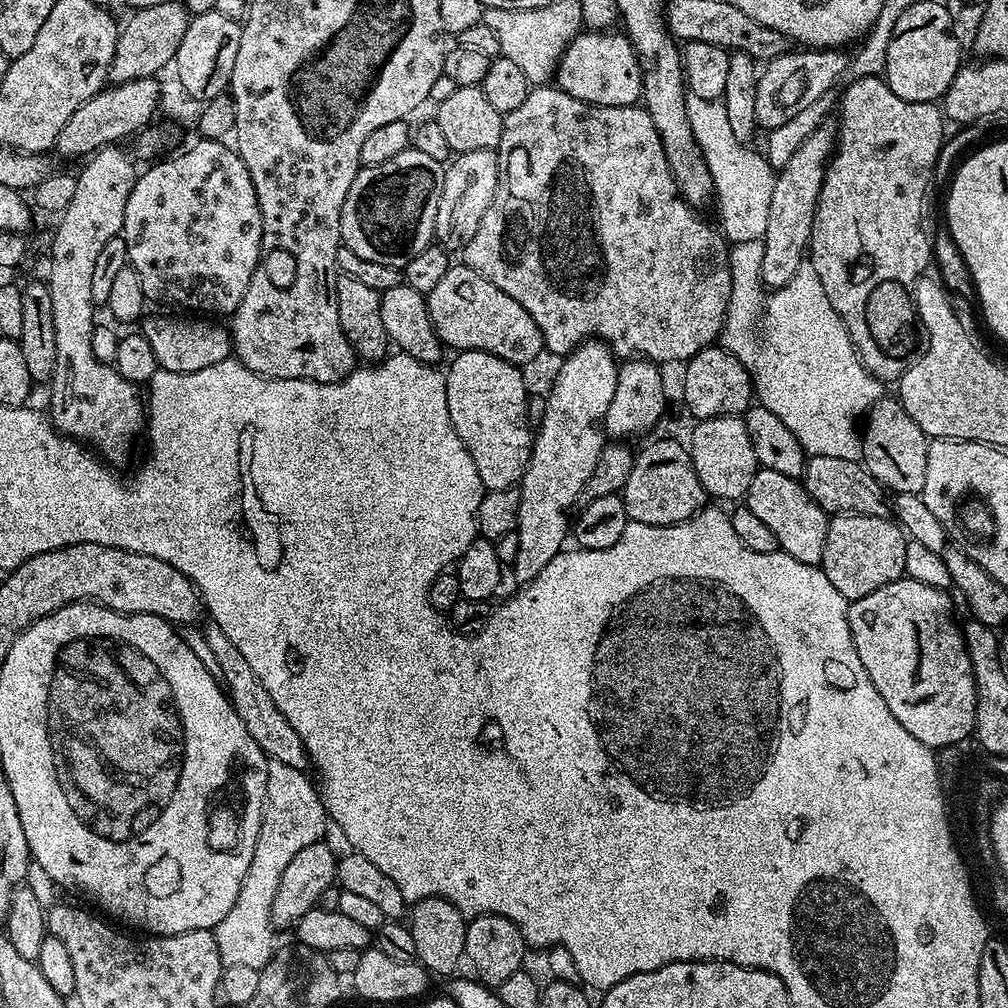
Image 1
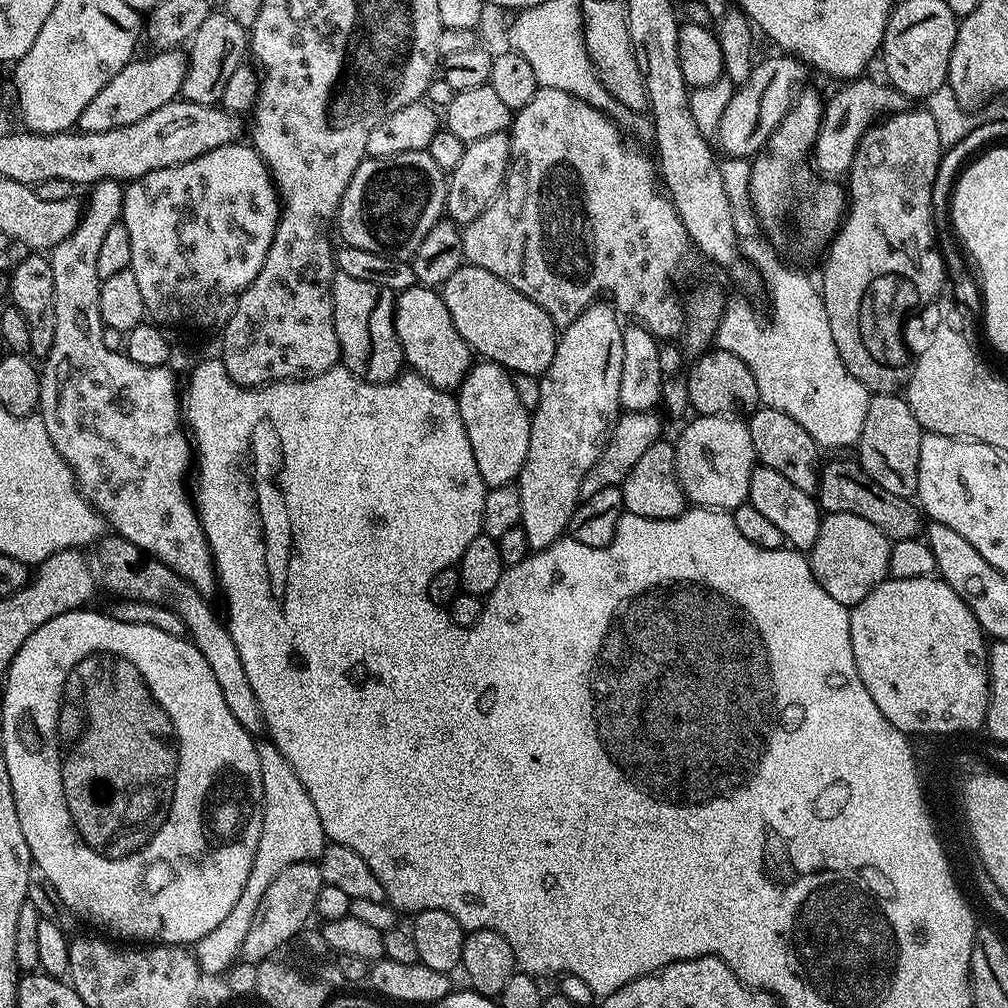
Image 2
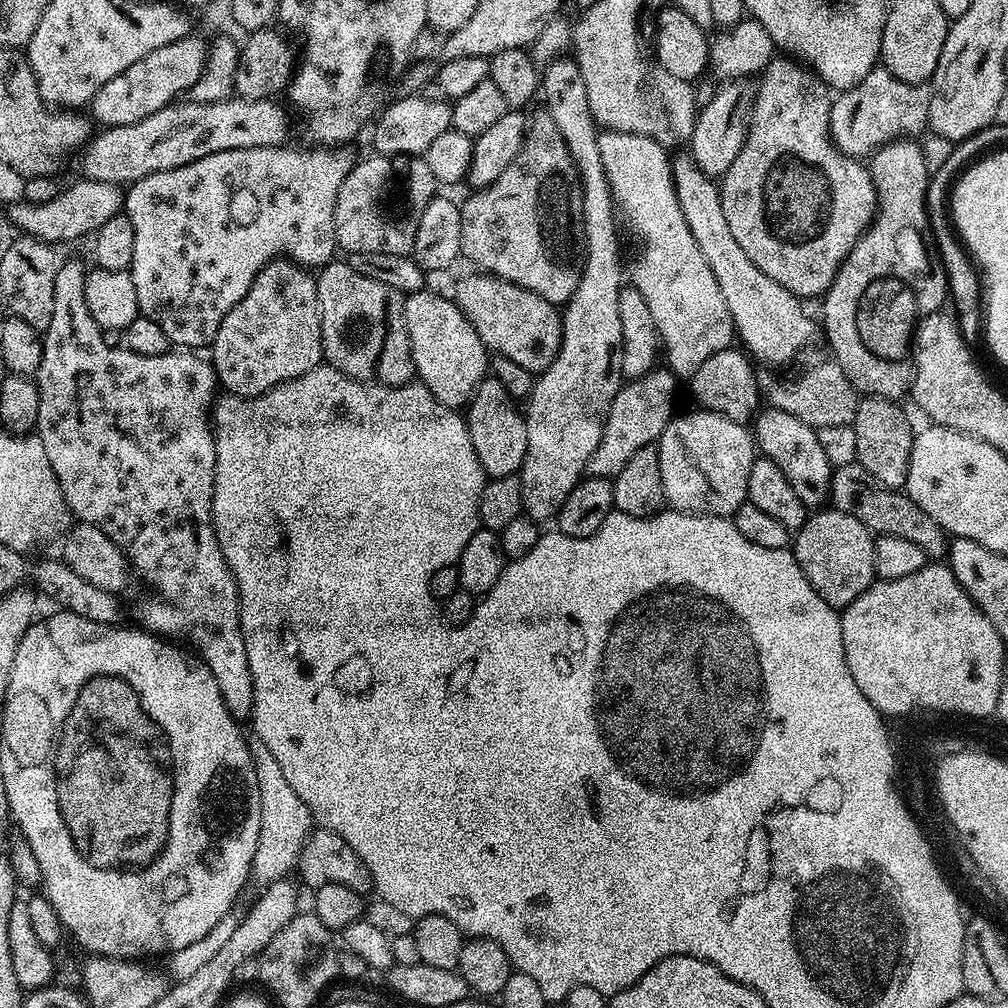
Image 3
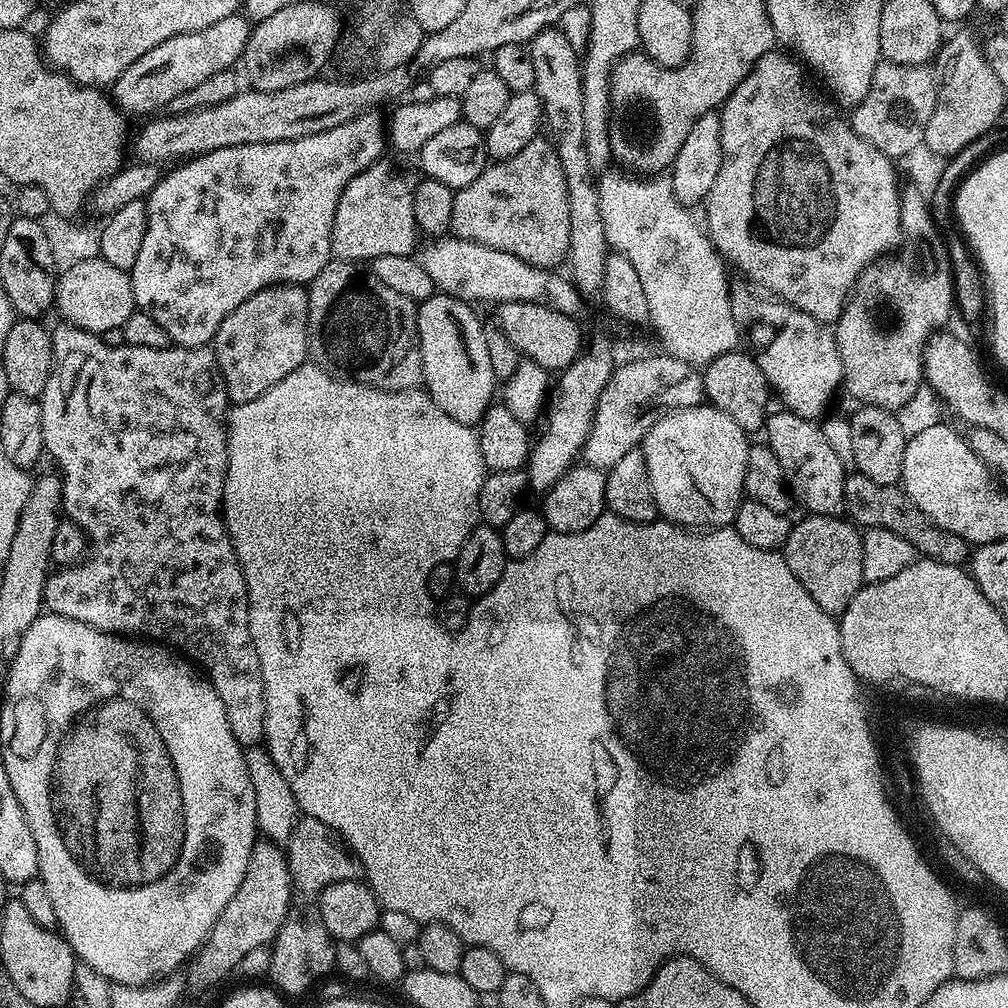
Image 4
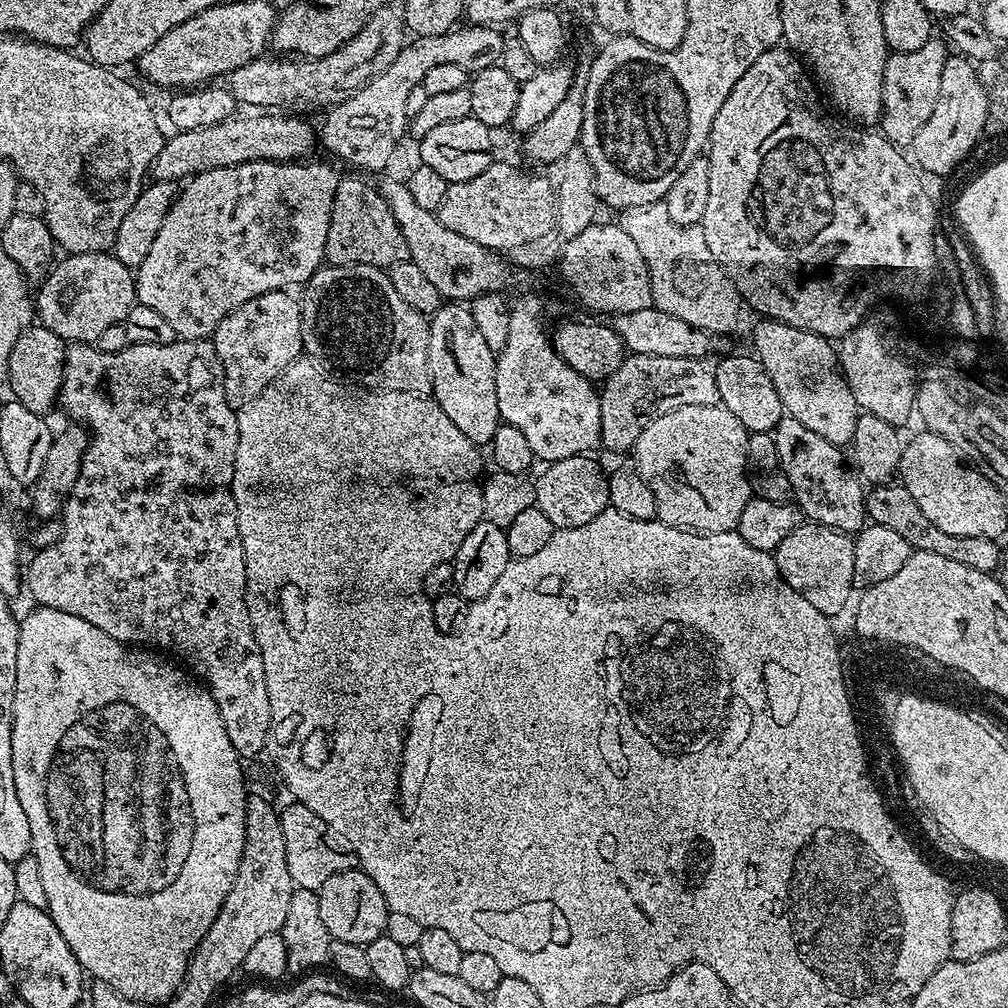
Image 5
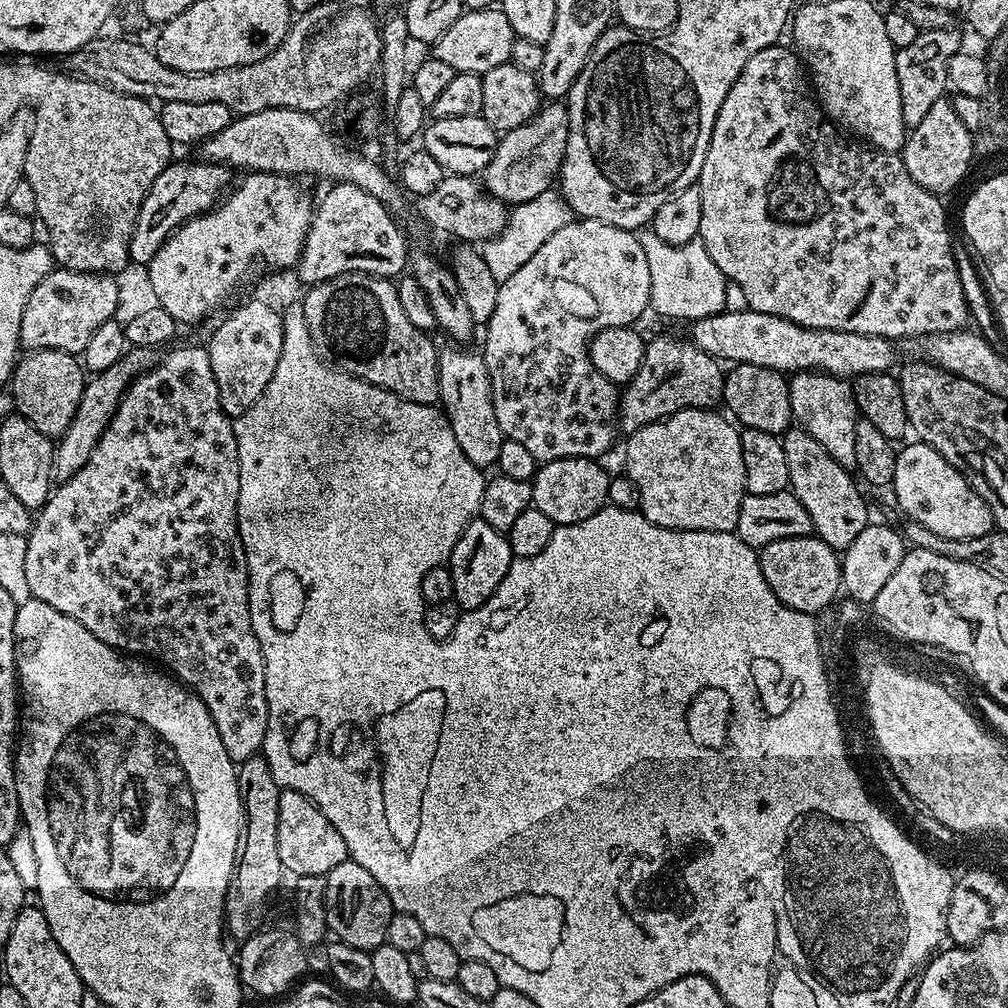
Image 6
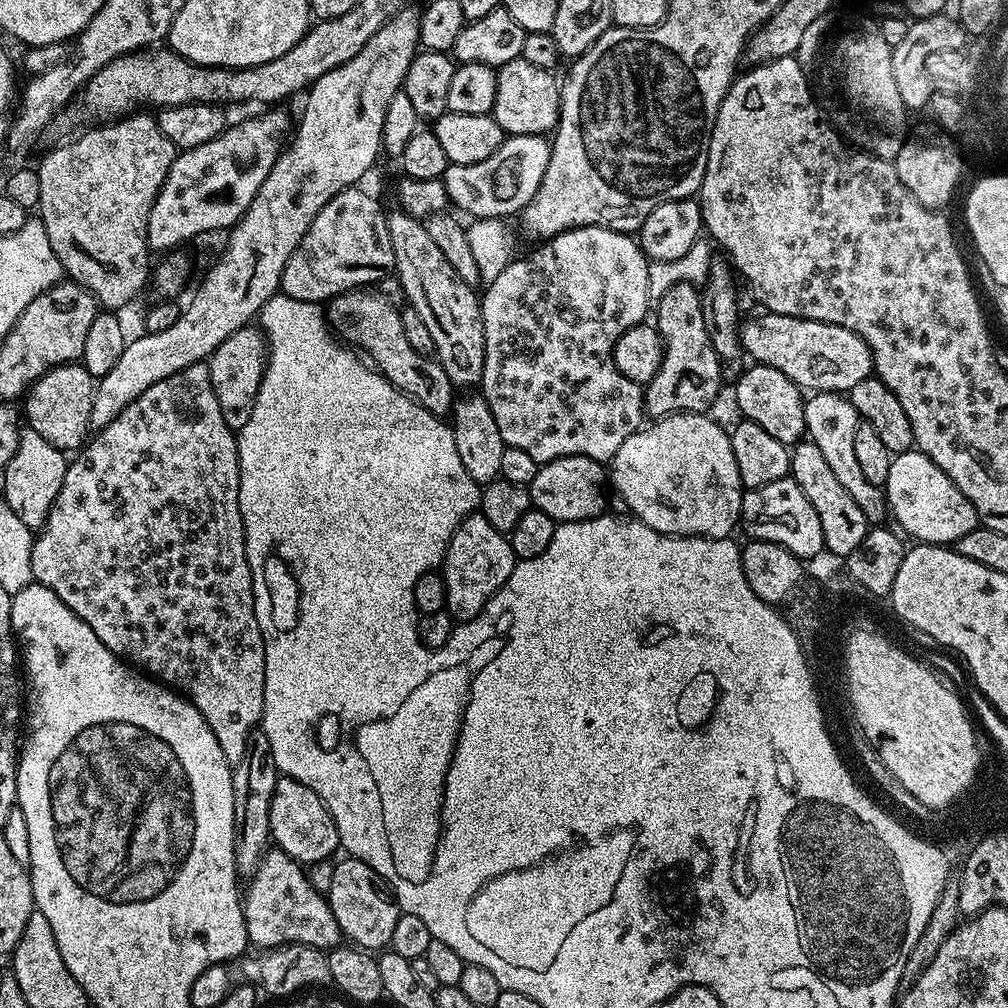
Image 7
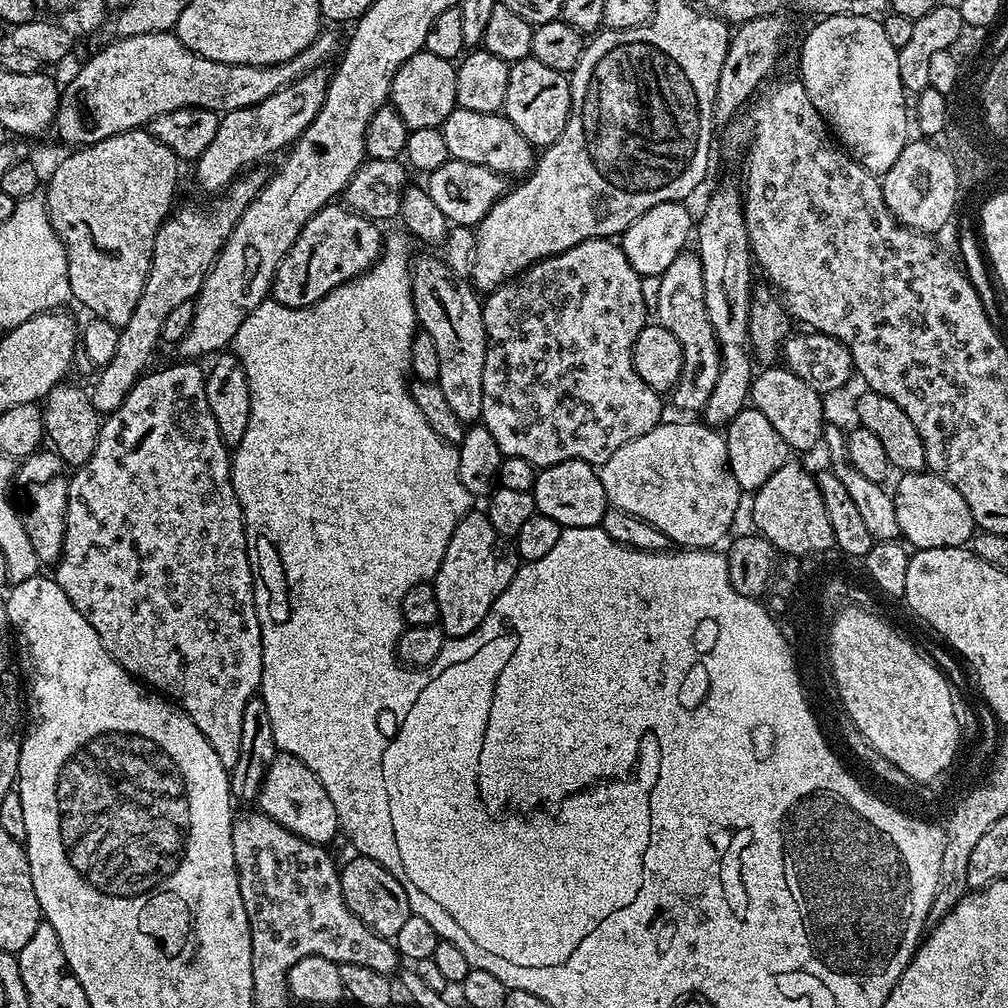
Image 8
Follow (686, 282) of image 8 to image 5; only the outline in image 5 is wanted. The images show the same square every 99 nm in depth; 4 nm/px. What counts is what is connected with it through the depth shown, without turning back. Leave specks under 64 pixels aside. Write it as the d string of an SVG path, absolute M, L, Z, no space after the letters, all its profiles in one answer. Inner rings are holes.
M658 354L625 355L622 366L618 366L618 370L614 370L614 374L610 374L599 389L602 410L601 445L612 452L627 453L636 445L638 434L642 434L642 430L650 422L654 422L654 418L662 418L662 414L670 414L670 410L678 410L678 406L719 404L715 371L706 365L704 360L694 358L662 358Z

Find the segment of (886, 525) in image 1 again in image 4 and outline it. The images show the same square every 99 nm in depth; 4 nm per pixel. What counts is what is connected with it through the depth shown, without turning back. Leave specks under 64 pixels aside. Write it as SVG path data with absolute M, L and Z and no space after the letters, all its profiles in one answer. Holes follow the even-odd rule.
M808 514L803 518L805 520L797 519L793 523L790 534L786 538L782 549L784 561L786 566L790 566L790 570L794 570L794 578L798 578L798 582L802 582L802 586L806 586L810 598L814 598L814 602L818 602L818 606L822 606L822 610L826 610L832 617L839 617L840 613L846 610L846 606L850 606L854 594L858 594L858 590L865 583L862 574L862 542L864 538L861 529L851 520L839 516Z

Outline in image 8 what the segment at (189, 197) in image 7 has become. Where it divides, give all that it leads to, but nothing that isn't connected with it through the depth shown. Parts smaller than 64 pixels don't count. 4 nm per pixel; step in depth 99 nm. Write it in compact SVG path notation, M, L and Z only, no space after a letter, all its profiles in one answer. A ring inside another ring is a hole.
M323 67L315 68L290 86L278 90L278 94L270 94L270 98L263 102L246 106L242 110L223 113L218 134L214 134L210 146L206 146L206 150L202 150L200 157L194 161L196 180L200 183L201 190L219 194L232 185L237 176L255 169L259 160L264 160L275 152L283 153L295 144L296 139L308 129L310 122L314 122L326 98L330 76L324 71Z

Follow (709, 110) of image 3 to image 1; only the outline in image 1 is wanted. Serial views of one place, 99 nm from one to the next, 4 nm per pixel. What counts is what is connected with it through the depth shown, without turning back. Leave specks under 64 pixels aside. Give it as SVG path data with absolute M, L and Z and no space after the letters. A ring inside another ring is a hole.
M841 49L787 50L763 65L758 82L758 102L754 102L756 123L771 130L790 121L828 89L835 87L849 64L849 55Z

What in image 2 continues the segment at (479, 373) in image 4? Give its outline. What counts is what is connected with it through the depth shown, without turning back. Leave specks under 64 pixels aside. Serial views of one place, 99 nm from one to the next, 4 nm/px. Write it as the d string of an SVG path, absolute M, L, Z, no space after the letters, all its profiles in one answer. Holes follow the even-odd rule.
M417 286L399 293L394 300L396 333L404 351L407 367L415 375L426 378L435 388L459 389L474 363L474 353L462 334L454 330L443 295L435 288Z

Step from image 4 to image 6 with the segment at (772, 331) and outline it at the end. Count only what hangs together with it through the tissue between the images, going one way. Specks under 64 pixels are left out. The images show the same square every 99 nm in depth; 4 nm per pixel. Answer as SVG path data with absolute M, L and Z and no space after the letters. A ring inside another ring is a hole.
M797 372L788 380L788 393L793 421L806 430L810 438L816 439L825 448L826 454L838 462L838 466L855 469L854 426L858 409L852 384L839 376L827 376L825 372Z

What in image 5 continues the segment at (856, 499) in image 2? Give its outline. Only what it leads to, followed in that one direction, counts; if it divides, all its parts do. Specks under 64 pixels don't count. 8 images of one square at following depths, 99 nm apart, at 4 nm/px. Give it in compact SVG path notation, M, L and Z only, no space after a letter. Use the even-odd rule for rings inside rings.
M889 482L869 487L864 497L864 511L871 523L895 530L917 552L939 554L941 558L950 558L953 562L962 562L962 566L970 566L970 570L982 570L989 574L999 569L1002 549L997 541L990 538L966 538L938 530L938 526L934 526L934 522L930 522L930 518L918 510L918 502L910 498L910 490L906 490L903 483Z

